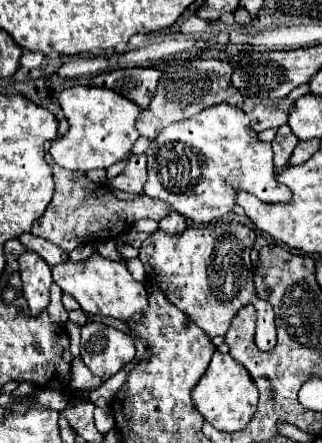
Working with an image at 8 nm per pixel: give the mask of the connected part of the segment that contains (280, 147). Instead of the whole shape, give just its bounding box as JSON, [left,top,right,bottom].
[271,124,299,172]

